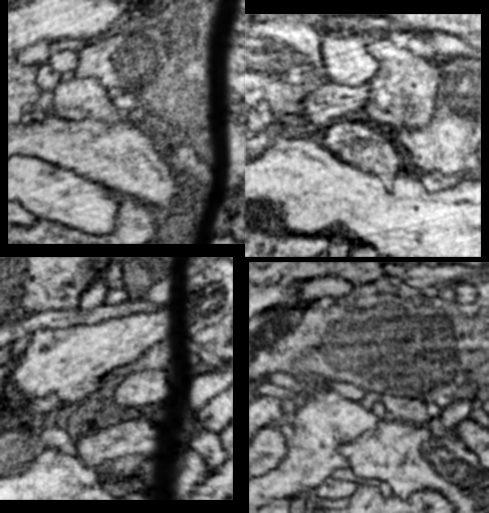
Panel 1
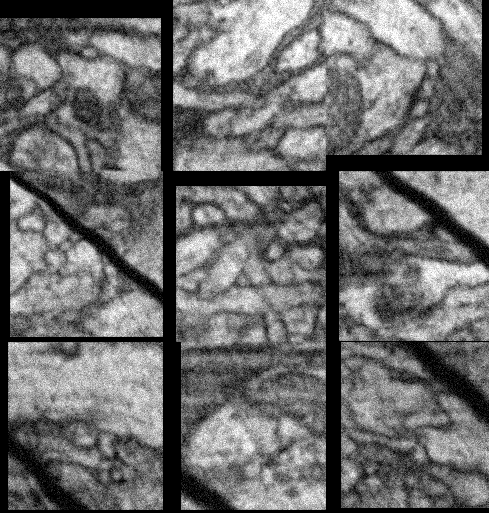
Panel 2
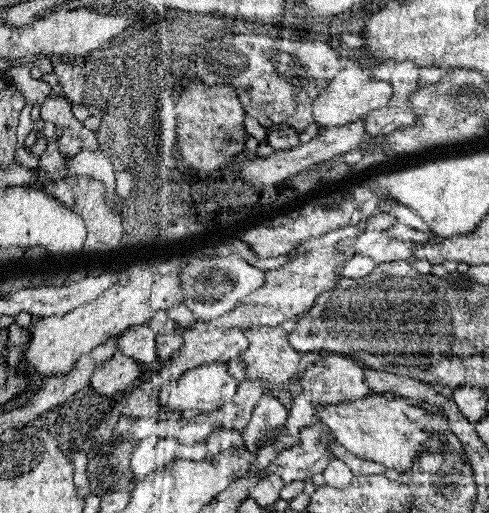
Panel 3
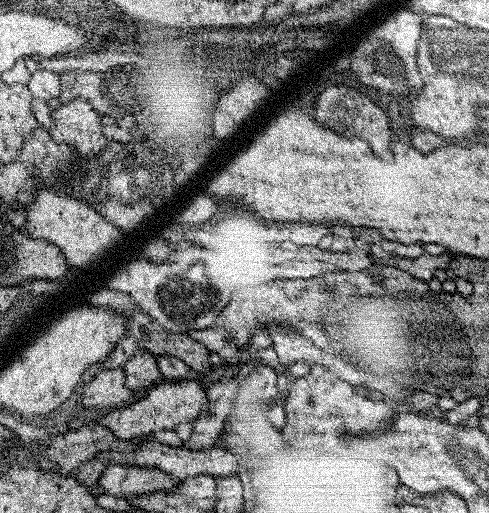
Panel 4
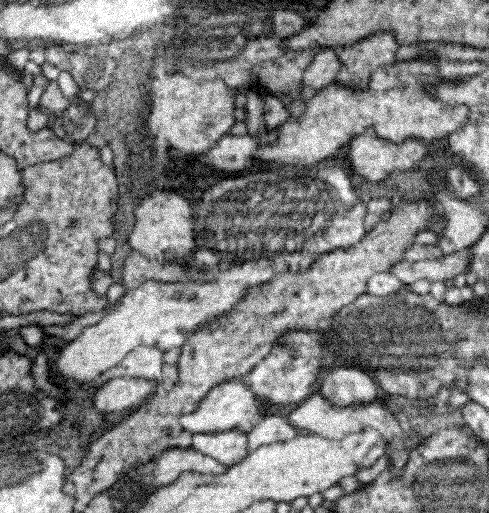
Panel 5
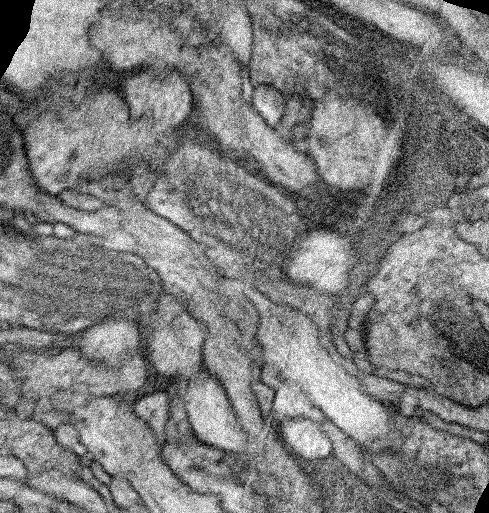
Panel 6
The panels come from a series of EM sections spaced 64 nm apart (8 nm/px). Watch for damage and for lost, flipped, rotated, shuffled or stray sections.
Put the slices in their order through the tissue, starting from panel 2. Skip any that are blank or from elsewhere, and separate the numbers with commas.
2, 4, 1, 3, 6, 5

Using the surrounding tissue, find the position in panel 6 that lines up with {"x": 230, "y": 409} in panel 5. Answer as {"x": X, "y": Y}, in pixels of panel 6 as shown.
{"x": 200, "y": 405}

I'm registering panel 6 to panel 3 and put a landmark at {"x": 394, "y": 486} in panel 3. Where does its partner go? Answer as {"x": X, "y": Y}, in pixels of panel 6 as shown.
{"x": 15, "y": 425}

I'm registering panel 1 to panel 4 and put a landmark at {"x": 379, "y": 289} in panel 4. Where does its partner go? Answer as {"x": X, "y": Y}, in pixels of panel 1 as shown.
{"x": 379, "y": 301}

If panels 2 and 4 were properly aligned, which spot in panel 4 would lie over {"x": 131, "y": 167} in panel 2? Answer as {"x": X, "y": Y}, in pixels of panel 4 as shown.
{"x": 445, "y": 129}

